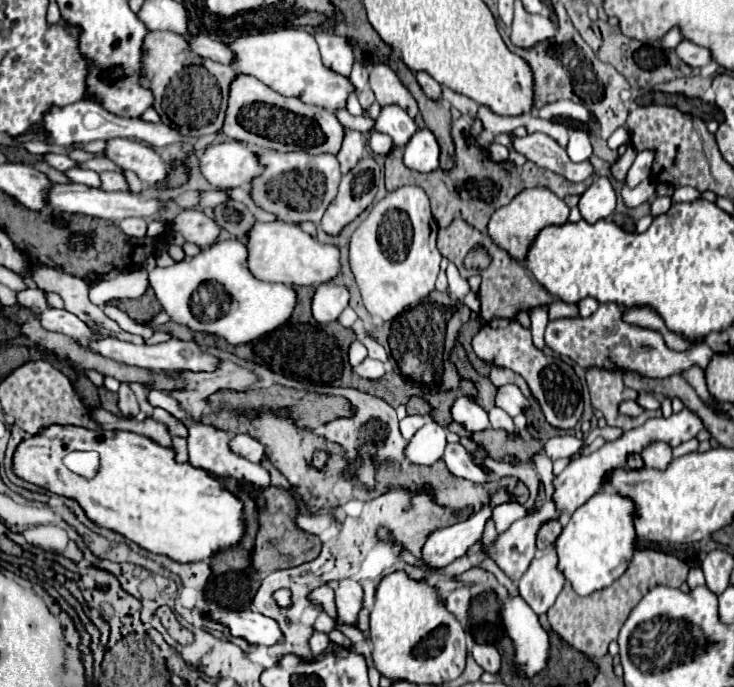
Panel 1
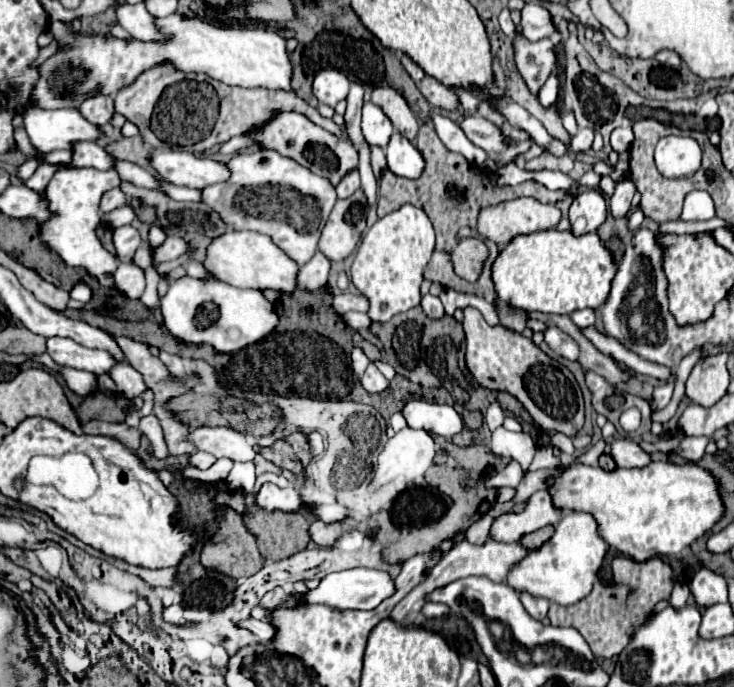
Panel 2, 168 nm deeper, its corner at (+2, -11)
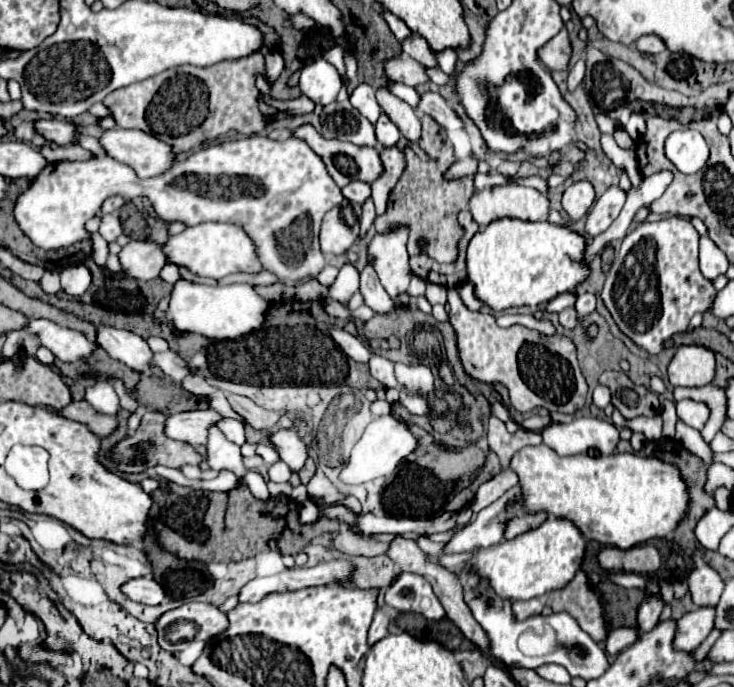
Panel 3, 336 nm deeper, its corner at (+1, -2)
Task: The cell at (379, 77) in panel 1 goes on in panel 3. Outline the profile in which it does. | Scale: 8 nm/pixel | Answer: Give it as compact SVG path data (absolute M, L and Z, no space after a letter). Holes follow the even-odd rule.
M387 88L377 90L377 102L379 102L381 110L389 116L389 120L399 128L399 132L411 144L419 142L419 138L421 138L421 122L419 122L419 116L415 114L415 110L407 102L393 96Z

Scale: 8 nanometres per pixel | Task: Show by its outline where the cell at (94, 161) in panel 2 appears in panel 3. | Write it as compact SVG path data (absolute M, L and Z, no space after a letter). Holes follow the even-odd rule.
M37 118L33 120L35 122L35 130L39 130L39 134L45 138L45 140L53 140L55 144L59 146L65 146L65 144L71 144L75 142L75 126L67 120L57 120L57 118Z

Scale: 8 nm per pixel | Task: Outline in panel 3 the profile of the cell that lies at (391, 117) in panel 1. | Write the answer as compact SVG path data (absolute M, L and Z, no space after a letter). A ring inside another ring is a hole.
M359 84L353 92L351 92L351 96L349 96L349 100L351 100L351 104L369 120L369 122L377 122L377 118L379 118L379 114L381 114L381 108L379 108L379 104L377 104L377 100L375 100L375 88L371 88L369 84Z

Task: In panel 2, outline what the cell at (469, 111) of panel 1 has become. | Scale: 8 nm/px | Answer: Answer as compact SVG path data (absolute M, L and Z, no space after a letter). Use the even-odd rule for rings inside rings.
M424 77L418 83L418 89L422 91L422 95L428 99L428 103L432 103L434 109L444 109L444 111L456 111L460 107L460 99L454 91L450 91L448 87L444 87L442 83L438 83L432 77Z

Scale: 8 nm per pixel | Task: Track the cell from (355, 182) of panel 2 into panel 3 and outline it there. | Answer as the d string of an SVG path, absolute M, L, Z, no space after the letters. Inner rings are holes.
M349 182L343 188L343 196L355 204L363 204L371 196L371 186L365 182Z

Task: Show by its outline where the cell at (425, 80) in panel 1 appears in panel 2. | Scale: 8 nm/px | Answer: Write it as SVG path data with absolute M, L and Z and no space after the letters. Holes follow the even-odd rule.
M402 55L402 57L400 57L400 61L402 61L404 69L408 71L408 75L410 75L410 77L412 77L416 83L420 83L420 81L424 79L424 71L422 71L422 69L420 69L416 63L412 63L412 61L410 61L406 55Z

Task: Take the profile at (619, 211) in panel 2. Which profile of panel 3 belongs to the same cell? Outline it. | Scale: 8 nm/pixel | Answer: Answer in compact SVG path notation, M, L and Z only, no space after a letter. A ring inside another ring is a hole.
M609 188L607 192L603 192L595 202L593 206L589 208L587 216L585 216L585 236L593 238L601 232L605 232L611 222L619 216L621 208L625 204L625 192L621 188Z

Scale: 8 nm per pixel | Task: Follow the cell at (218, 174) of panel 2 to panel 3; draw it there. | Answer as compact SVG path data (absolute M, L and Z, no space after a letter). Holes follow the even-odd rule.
M103 130L99 144L107 156L131 166L139 178L163 174L175 164L177 158L165 142L143 130Z

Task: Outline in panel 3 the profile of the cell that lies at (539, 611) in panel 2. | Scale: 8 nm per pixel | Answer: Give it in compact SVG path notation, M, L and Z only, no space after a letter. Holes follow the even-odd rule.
M531 598L531 600L521 600L521 602L513 602L513 614L515 618L523 620L529 616L537 616L543 610L543 600L541 598Z

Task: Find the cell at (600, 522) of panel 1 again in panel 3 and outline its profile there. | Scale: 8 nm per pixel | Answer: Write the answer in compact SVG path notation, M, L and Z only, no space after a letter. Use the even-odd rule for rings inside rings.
M549 516L541 526L519 534L513 540L503 540L499 546L477 548L465 564L465 572L477 574L487 580L489 586L499 594L499 598L529 600L539 598L547 592L563 588L579 570L585 556L585 540L579 528L563 518Z

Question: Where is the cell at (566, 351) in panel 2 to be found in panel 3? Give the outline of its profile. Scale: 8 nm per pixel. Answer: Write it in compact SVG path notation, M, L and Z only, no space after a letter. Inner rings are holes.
M565 308L561 314L559 314L559 322L565 326L565 328L575 328L575 324L577 324L577 312L573 310L573 308Z

